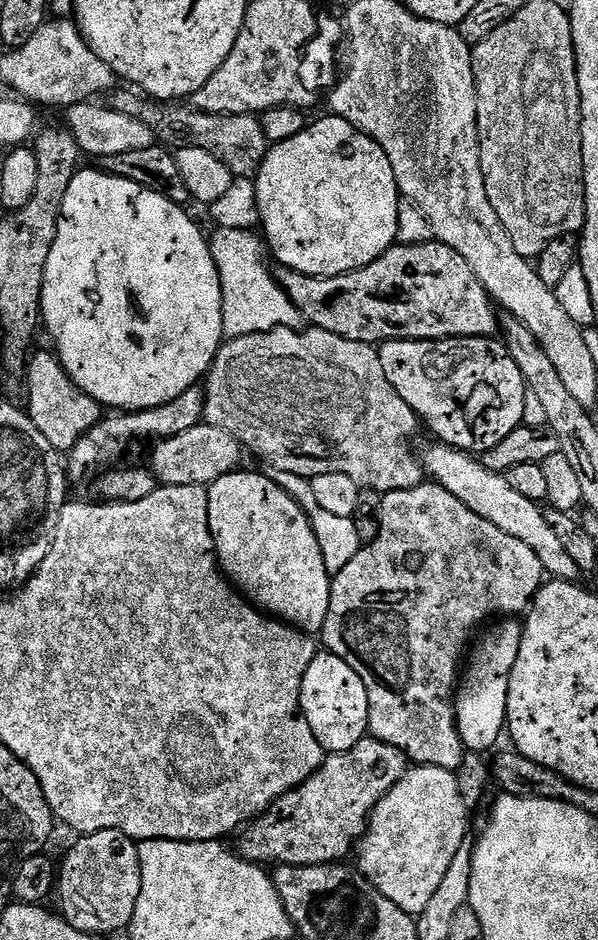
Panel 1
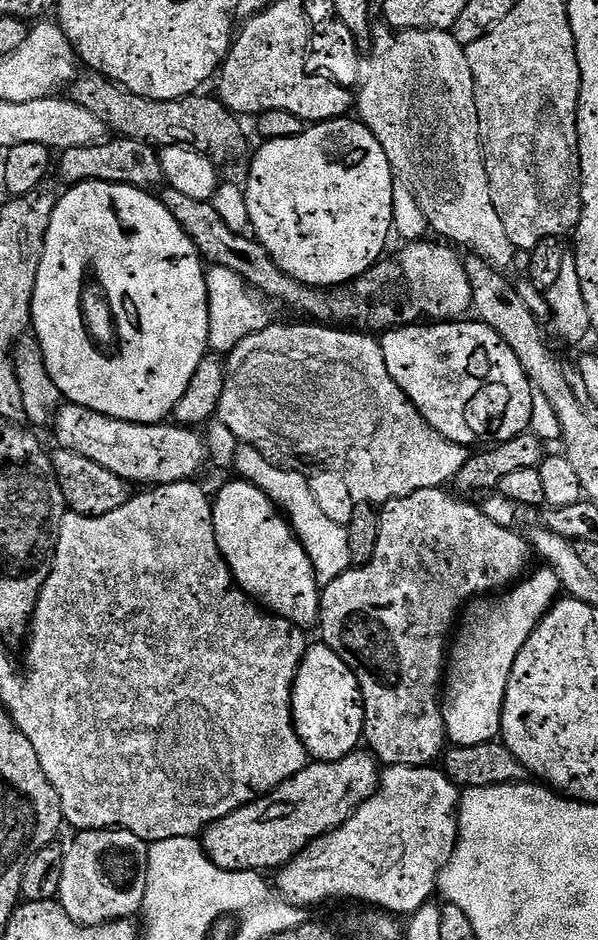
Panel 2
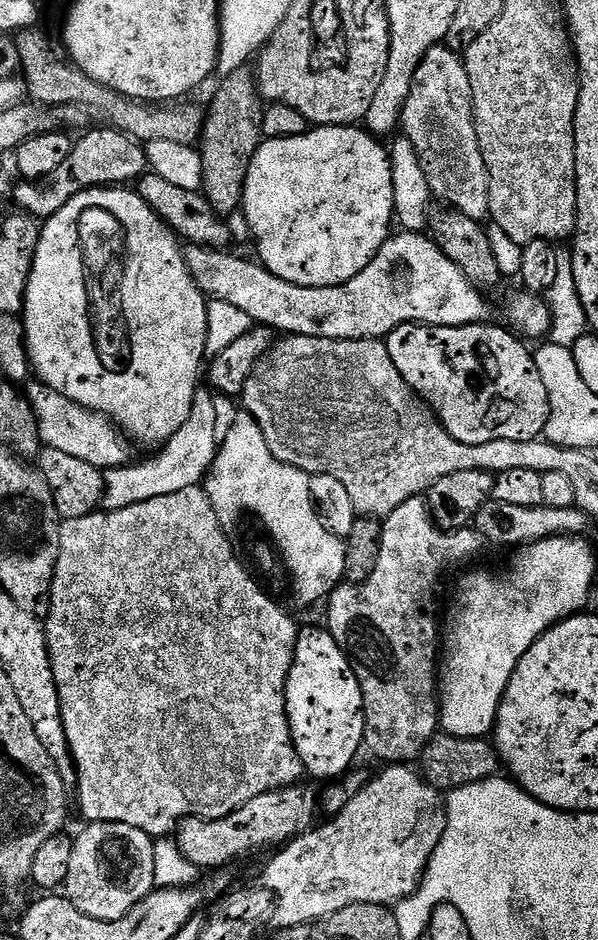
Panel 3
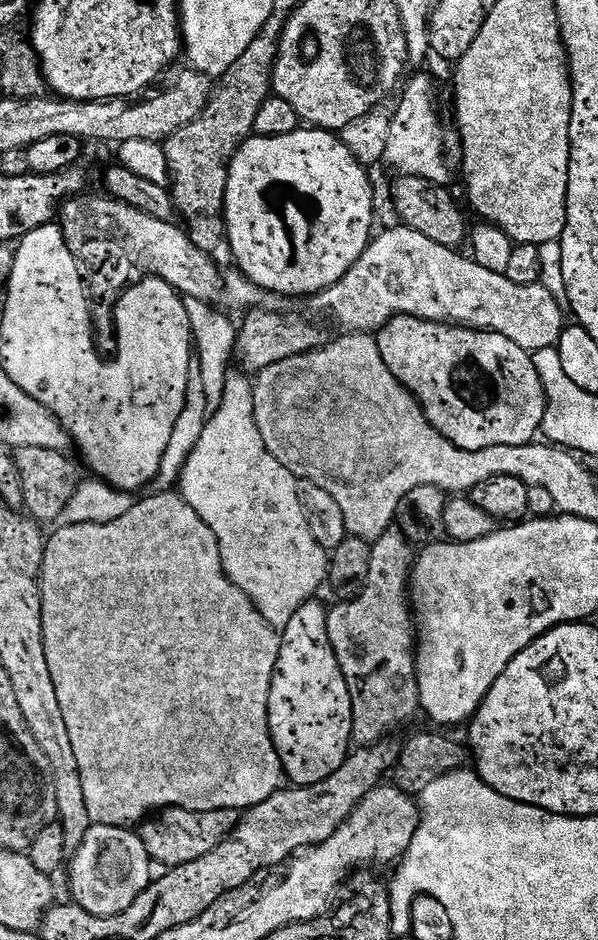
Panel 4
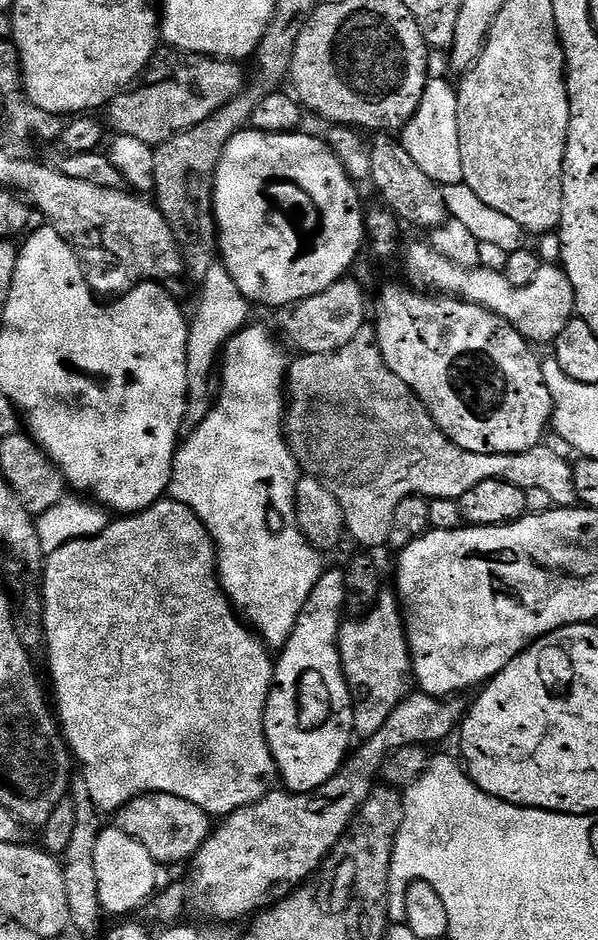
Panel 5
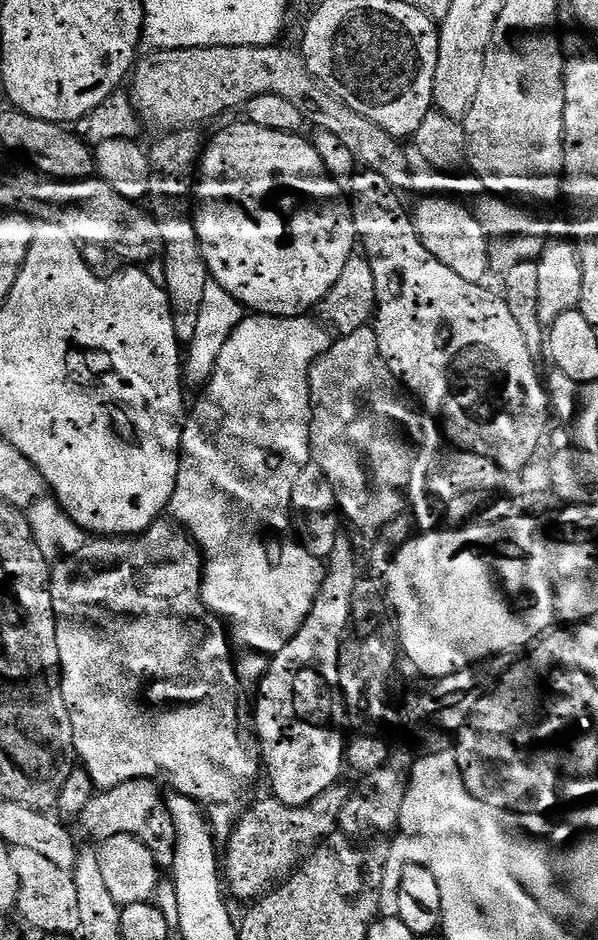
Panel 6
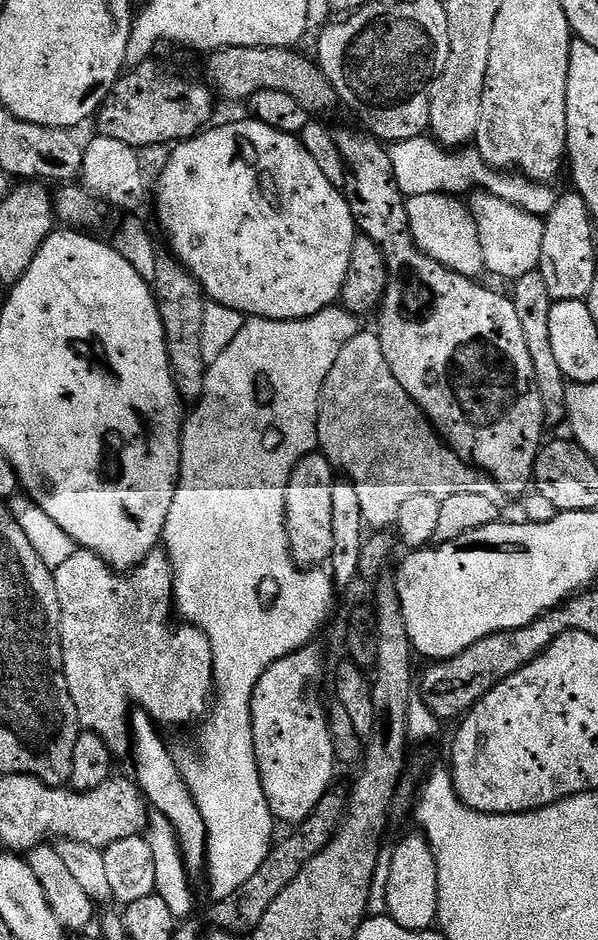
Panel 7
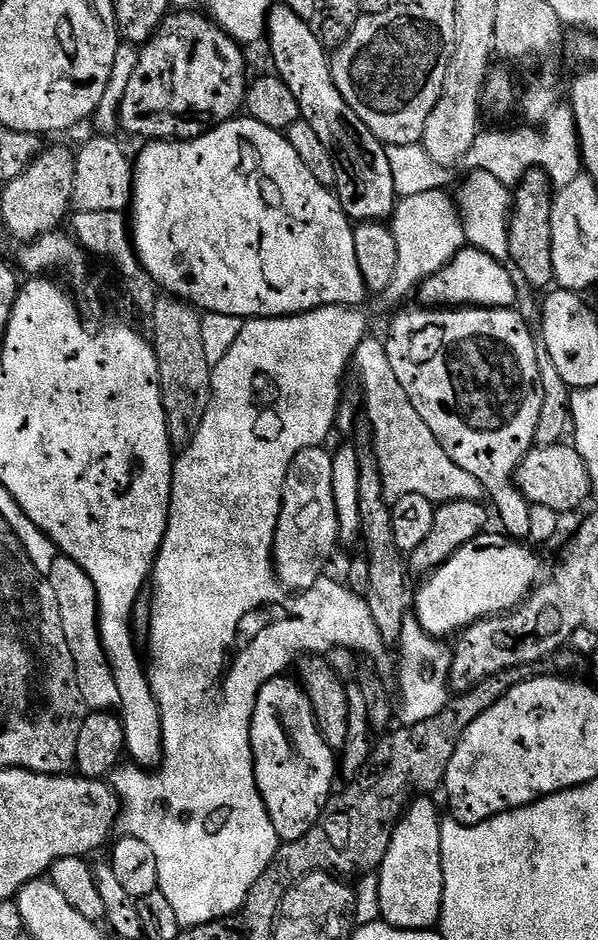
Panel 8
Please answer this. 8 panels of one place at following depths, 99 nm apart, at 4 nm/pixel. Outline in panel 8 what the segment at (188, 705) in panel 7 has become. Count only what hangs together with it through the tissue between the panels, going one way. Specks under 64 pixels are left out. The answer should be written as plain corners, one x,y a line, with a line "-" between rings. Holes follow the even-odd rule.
57,555
54,566
46,579
58,598
58,610
62,614
62,630
66,630
66,642
70,642
70,654
76,663
76,673
84,703
92,710
112,710
120,703
118,686
114,686
114,674
100,645
100,626
96,610
94,582
68,556

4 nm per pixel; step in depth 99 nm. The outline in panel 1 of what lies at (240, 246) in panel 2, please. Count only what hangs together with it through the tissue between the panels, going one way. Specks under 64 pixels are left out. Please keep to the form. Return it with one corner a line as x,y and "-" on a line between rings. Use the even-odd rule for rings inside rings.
429,242
426,244
402,244
395,243
391,248
381,254
374,262
370,262
366,266
362,266
353,272
347,272
341,276
307,276
301,272
296,272
292,268
283,266
275,269
274,275
276,281
280,283
280,288
290,298
290,302
294,302
294,306
300,312
301,317
311,327
321,328
330,334
338,334
338,338
346,338
350,342
362,342
363,344
371,344
379,346
386,343
387,340
457,340
458,338
470,338
471,336
482,336
492,338
498,332
498,308
494,303
487,290
482,286
482,282
478,282
478,274
474,274
474,270
470,270
466,258
462,258
462,254
458,254
458,250
450,250
450,246
439,242

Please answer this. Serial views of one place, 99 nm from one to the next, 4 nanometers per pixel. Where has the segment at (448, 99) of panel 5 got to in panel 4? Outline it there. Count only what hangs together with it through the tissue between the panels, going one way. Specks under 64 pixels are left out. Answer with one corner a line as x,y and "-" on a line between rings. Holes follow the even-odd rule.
418,74
412,79
411,77
407,79
401,94
402,100
396,112
394,108
394,113
391,115
385,161
398,170
396,172
399,175
422,177
447,187
450,184
450,168
444,154
444,140
436,110
434,84
428,75

